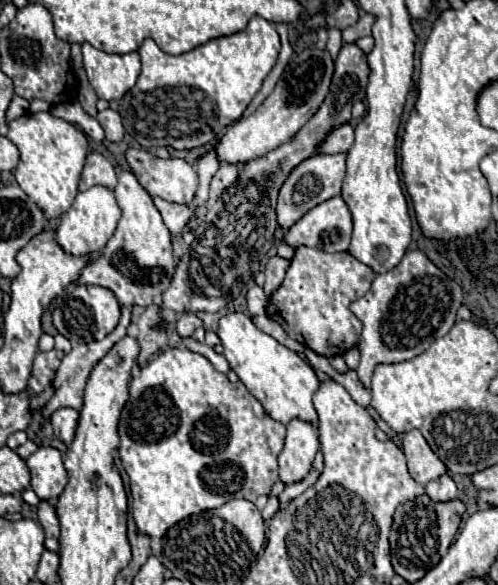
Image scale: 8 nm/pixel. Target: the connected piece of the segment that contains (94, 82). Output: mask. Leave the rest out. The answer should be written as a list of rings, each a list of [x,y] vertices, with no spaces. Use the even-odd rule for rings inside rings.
[[[81,43],[81,51],[89,83],[99,99],[121,99],[135,85],[141,73],[141,59],[137,51],[109,55],[89,43]]]

